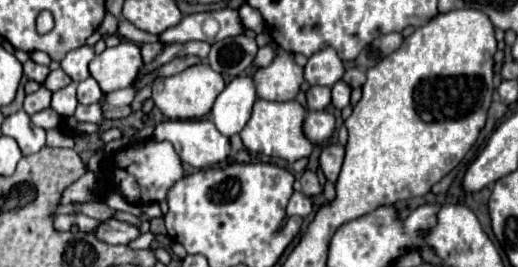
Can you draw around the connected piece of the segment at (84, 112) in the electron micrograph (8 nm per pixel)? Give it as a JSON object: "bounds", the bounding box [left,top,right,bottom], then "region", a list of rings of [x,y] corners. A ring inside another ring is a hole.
{"bounds":[74,103,106,123],"region":[[[92,103],[92,105],[78,105],[78,107],[76,107],[74,117],[76,117],[78,121],[88,121],[88,123],[102,123],[102,121],[106,119],[100,103]]]}

